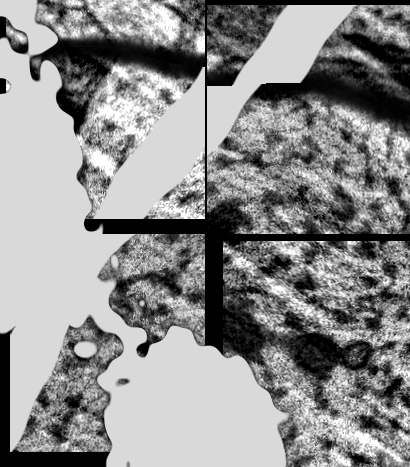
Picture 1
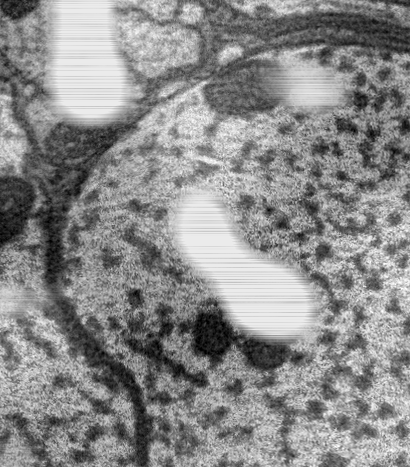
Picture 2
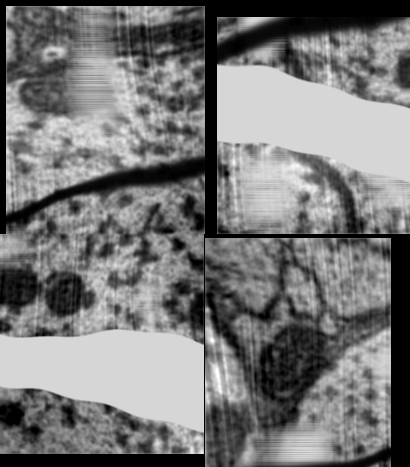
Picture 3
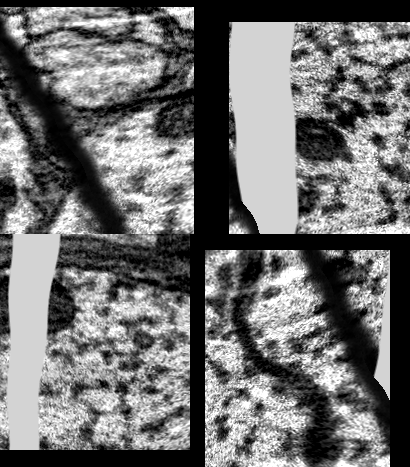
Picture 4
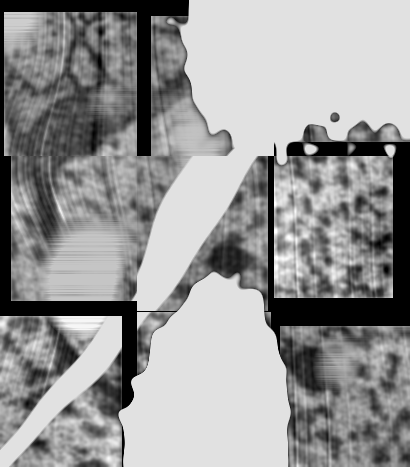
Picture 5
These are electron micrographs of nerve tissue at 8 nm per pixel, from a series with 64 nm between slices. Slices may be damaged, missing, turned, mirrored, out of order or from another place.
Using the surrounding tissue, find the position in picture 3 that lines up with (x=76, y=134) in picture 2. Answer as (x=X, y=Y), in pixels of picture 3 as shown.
(x=286, y=359)

